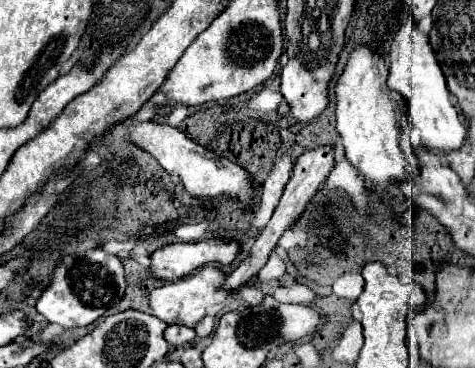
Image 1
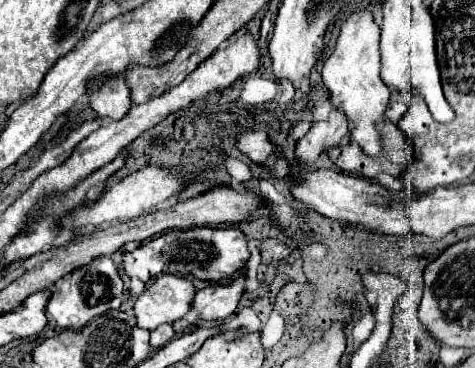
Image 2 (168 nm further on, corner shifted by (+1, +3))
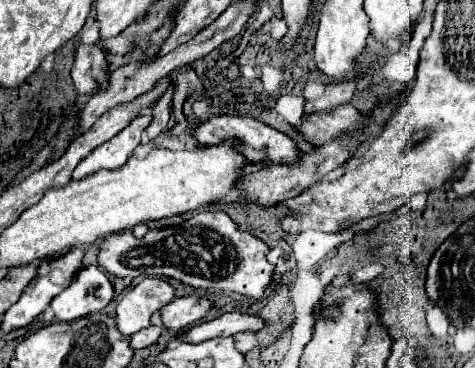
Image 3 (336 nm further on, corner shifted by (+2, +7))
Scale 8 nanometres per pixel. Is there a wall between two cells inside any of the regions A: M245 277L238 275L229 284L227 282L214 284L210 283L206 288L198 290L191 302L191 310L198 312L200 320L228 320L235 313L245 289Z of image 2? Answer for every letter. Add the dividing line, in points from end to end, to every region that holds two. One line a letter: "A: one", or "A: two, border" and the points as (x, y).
A: one

